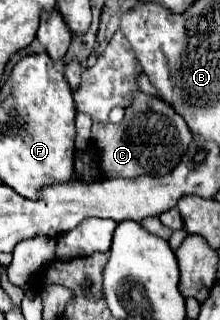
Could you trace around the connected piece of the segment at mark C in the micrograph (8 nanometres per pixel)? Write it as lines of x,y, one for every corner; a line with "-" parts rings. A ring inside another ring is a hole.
141,91
135,93
131,107
125,111
123,123
119,125
95,123
91,131
91,141
99,149
101,171
107,177
139,177
139,175
161,177
179,163
191,139
193,137
187,123
179,113
175,113
175,109
171,109
171,105

